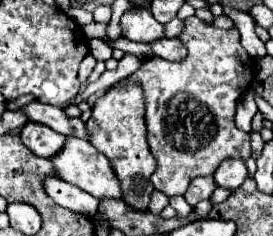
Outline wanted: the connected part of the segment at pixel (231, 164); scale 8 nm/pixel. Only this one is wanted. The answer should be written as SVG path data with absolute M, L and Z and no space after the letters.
M226 159L214 173L216 183L230 191L238 189L246 177L248 177L248 169L240 159Z

